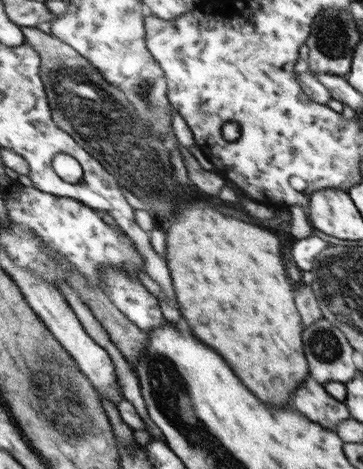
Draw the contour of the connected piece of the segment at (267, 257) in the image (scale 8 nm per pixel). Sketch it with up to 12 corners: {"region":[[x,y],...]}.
{"region":[[206,202],[164,226],[182,316],[262,402],[308,376],[280,240]]}

